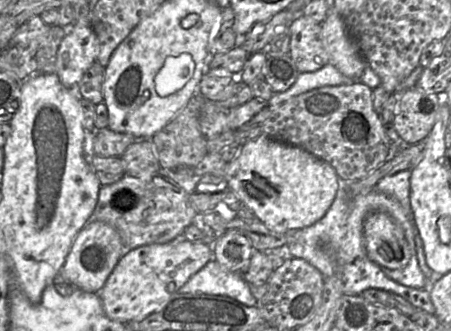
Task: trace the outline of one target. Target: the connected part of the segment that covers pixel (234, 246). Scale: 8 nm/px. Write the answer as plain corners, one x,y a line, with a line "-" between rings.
228,231
213,246
213,258
231,272
240,272
253,254
249,238
238,231

